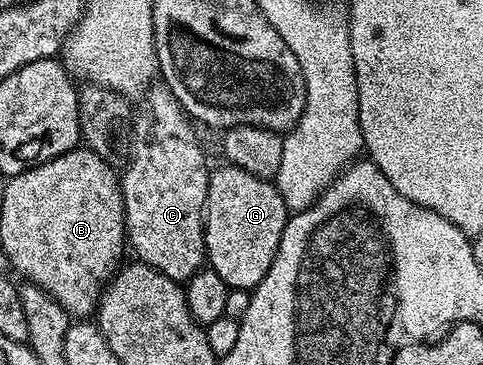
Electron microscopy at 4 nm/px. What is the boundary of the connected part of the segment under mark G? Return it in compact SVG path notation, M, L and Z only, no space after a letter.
M233 164L214 168L206 199L206 260L224 278L227 286L253 290L268 274L278 253L280 238L288 219L284 198L269 180L261 180Z

